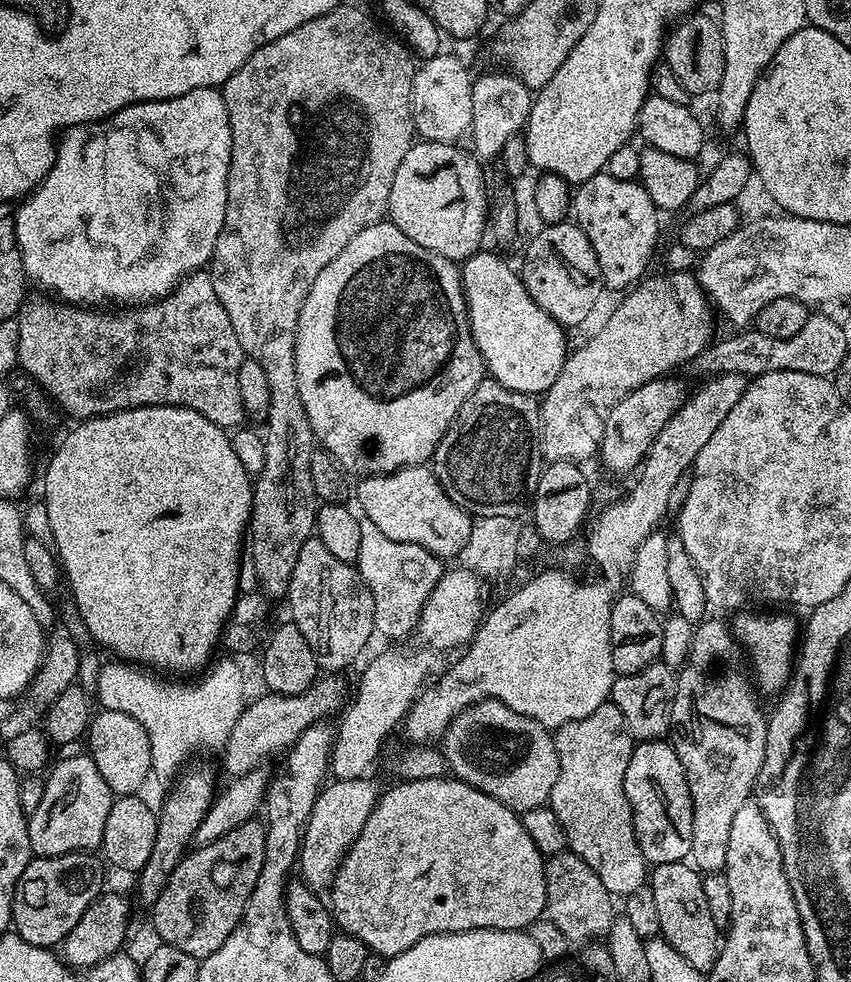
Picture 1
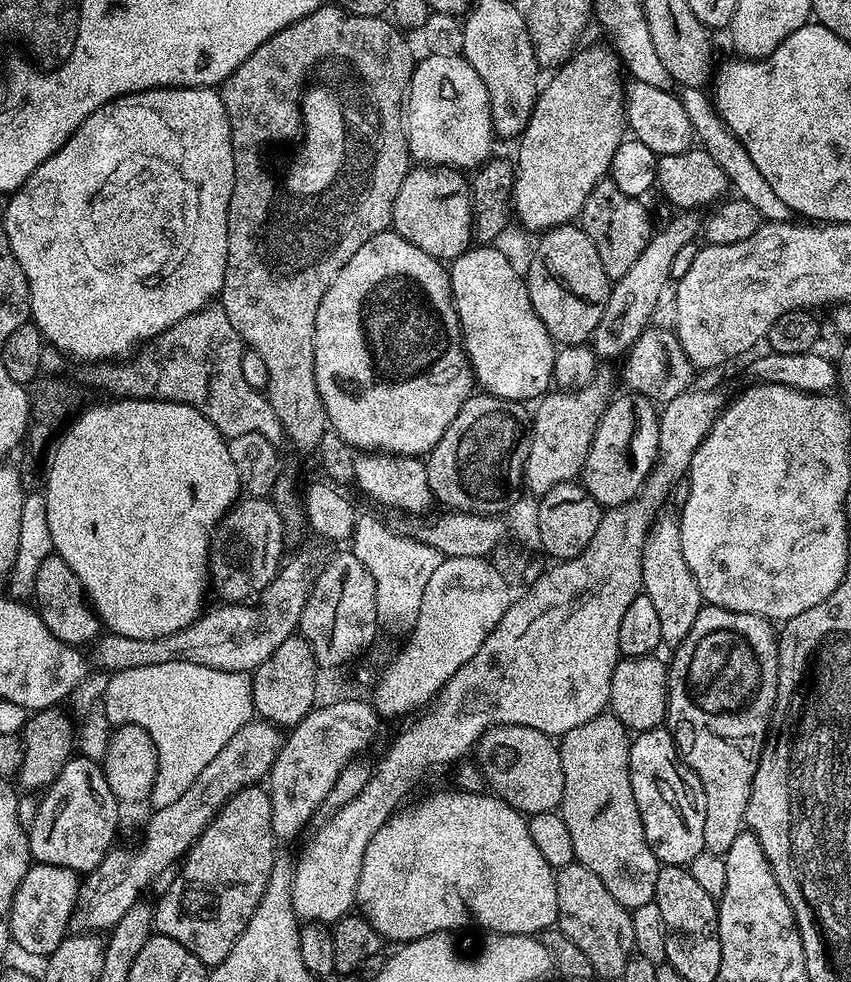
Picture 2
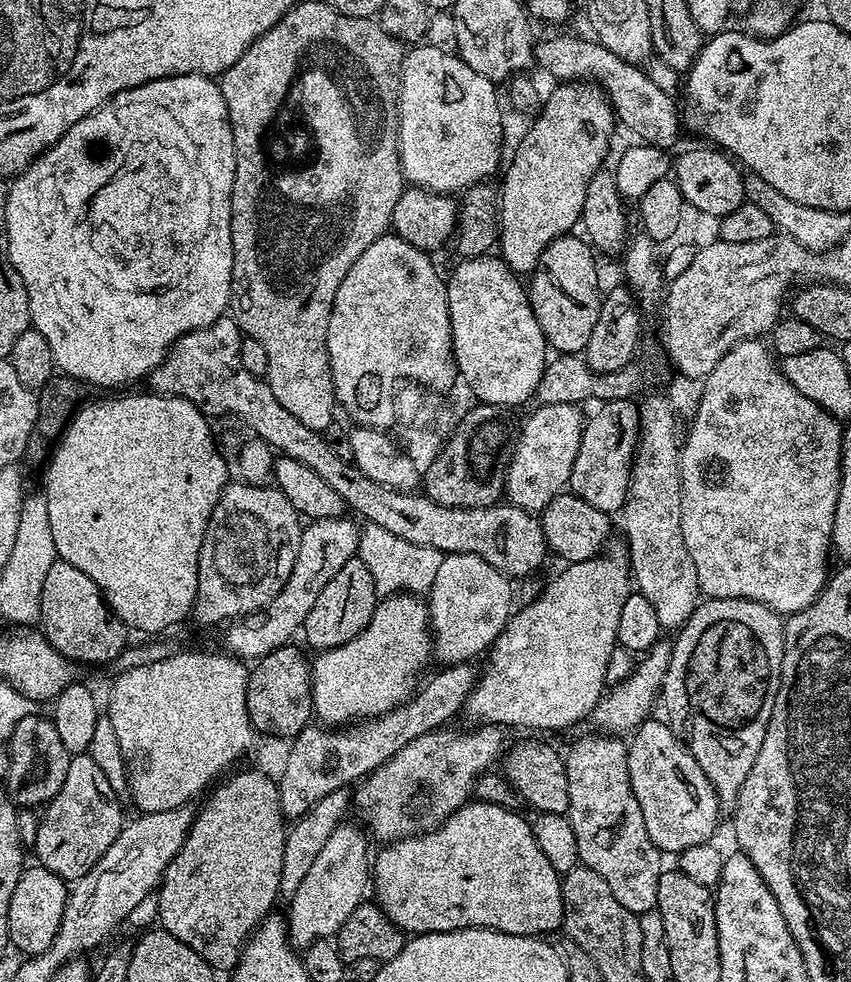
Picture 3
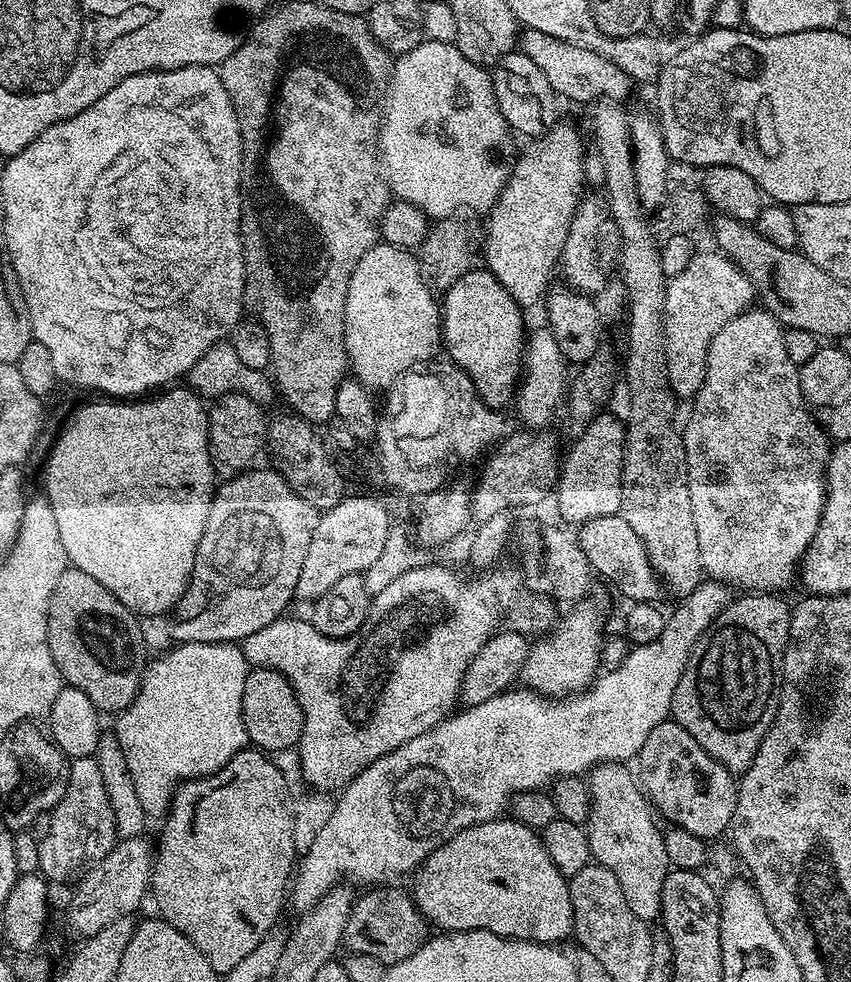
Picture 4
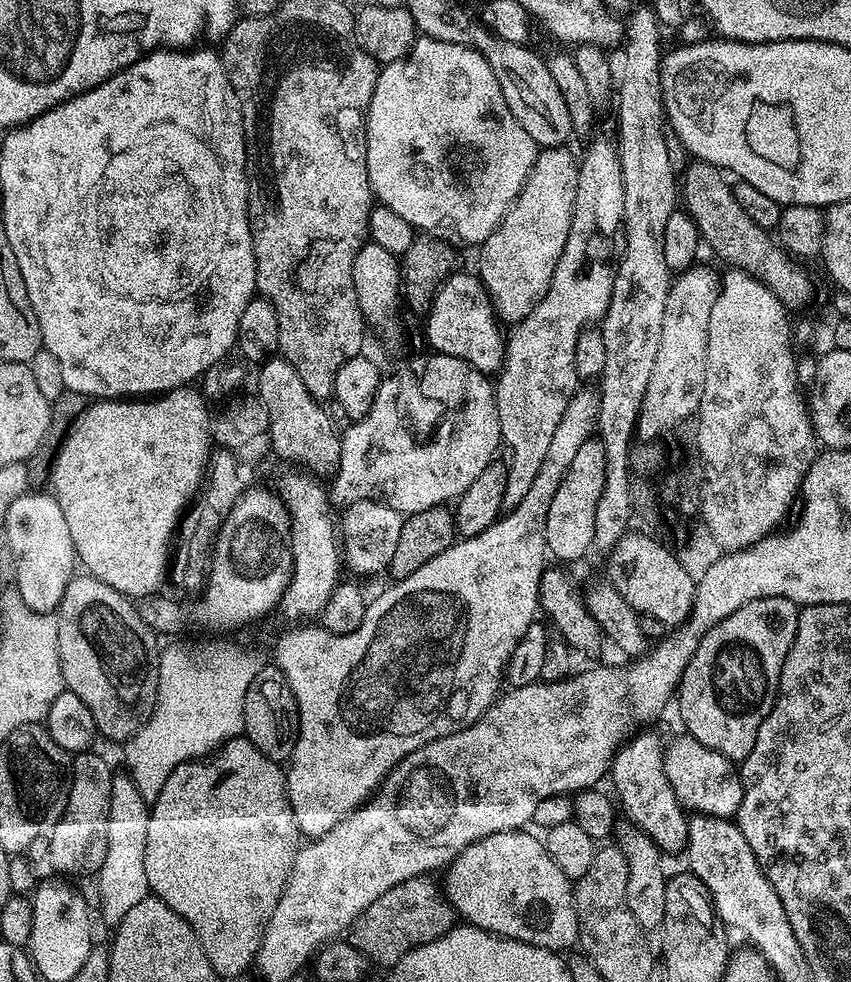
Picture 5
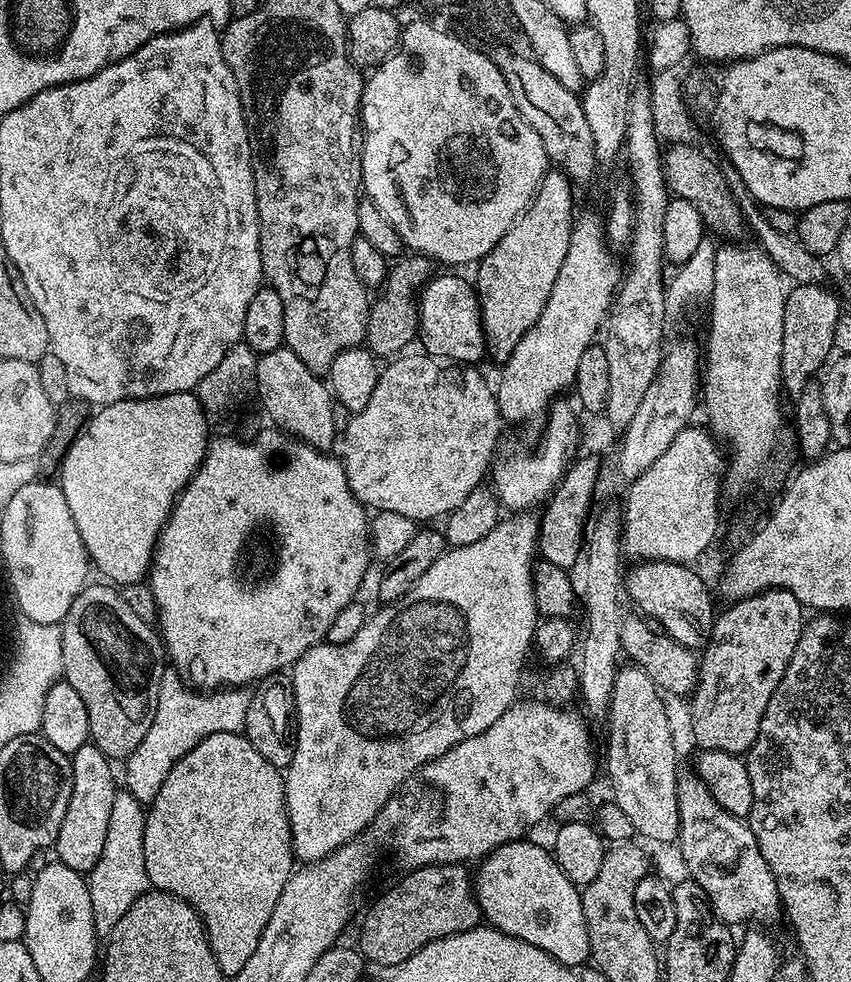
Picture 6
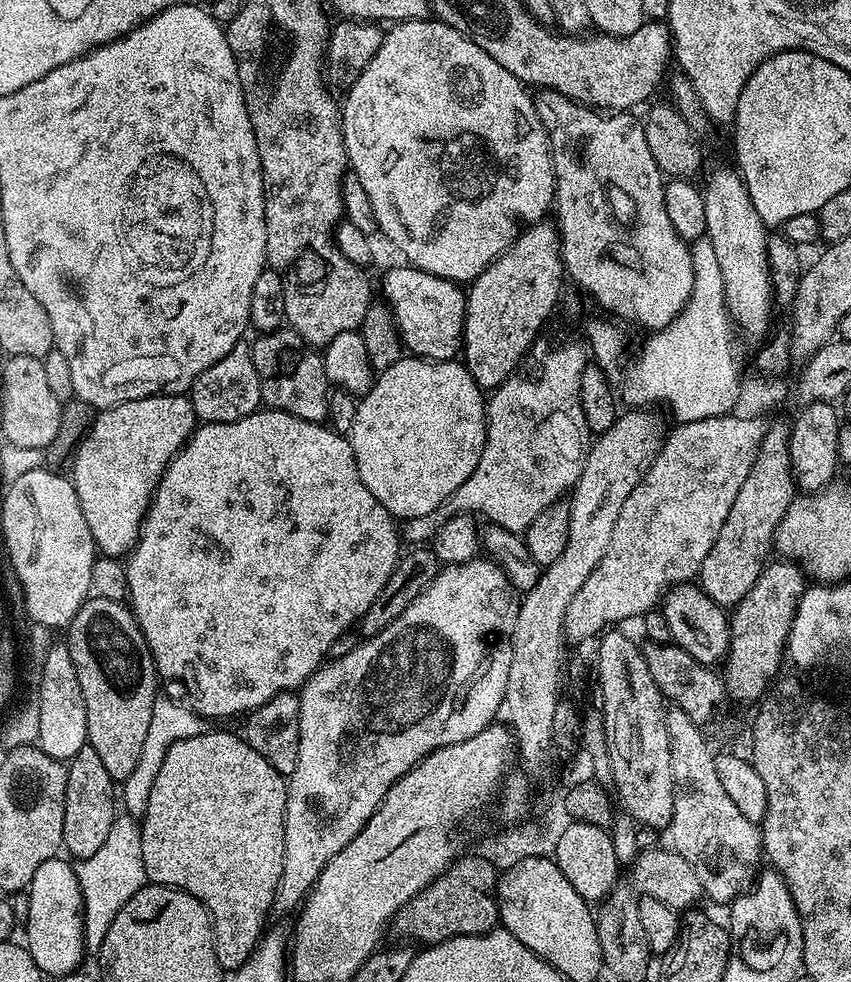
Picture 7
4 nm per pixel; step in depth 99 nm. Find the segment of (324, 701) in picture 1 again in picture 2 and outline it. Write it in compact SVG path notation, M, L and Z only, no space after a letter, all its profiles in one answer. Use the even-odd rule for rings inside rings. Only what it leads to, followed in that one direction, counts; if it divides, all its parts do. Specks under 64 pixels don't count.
M253 718L246 726L242 726L242 730L238 730L238 734L234 734L234 738L230 738L230 742L222 746L222 750L218 750L218 755L206 765L206 770L202 770L202 774L194 778L190 790L184 791L182 798L177 798L175 802L170 802L170 806L162 806L151 813L153 816L149 818L148 825L144 828L144 841L133 852L127 852L126 849L120 848L121 846L113 847L104 855L100 865L83 877L80 893L72 911L71 927L80 934L96 934L101 931L99 928L111 930L118 922L118 918L122 918L122 914L126 914L126 910L130 910L130 906L136 904L141 897L142 888L147 889L155 876L158 876L170 862L180 860L191 852L192 845L208 829L208 823L222 811L224 803L231 796L238 794L243 788L259 785L267 777L281 743L281 729L266 720Z

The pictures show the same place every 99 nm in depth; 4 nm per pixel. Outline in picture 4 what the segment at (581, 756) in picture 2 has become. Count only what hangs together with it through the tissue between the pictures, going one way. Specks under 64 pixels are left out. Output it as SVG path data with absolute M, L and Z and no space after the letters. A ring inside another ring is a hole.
M627 763L598 764L586 776L586 787L592 799L592 809L586 821L586 831L592 860L606 866L618 878L626 902L638 918L652 922L660 915L662 882L670 865L666 858L664 832L652 821L654 809L644 795L637 777Z

